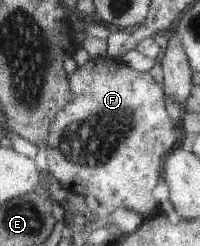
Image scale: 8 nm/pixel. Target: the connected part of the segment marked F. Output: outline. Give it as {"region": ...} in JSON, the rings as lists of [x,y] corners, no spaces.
{"region":[[[108,56],[92,57],[87,64],[79,66],[69,76],[69,82],[72,83],[73,102],[69,102],[65,106],[65,110],[61,110],[57,114],[56,121],[53,122],[49,131],[49,142],[47,142],[48,166],[49,172],[53,176],[52,180],[59,182],[64,190],[84,196],[94,196],[101,205],[109,209],[109,213],[112,213],[115,209],[125,208],[150,218],[153,216],[153,212],[157,210],[157,206],[159,206],[159,200],[155,200],[155,196],[153,196],[153,188],[159,184],[159,180],[163,177],[166,157],[173,151],[173,146],[179,140],[179,127],[177,128],[177,124],[173,124],[171,116],[167,112],[167,104],[165,104],[167,96],[165,96],[166,92],[163,92],[164,88],[161,88],[160,84],[155,82],[155,78],[149,72],[135,70],[135,68],[131,68],[129,64],[125,64],[120,59]]]}

